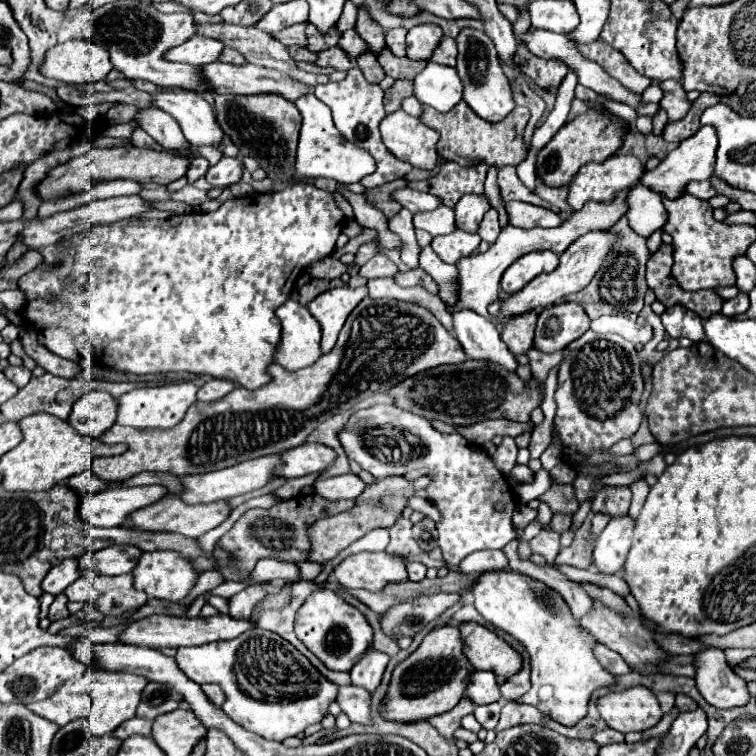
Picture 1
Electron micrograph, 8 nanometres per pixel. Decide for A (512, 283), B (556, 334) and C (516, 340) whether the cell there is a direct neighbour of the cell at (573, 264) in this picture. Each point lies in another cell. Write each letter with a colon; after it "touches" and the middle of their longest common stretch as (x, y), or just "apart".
A: touches (535, 277)
B: touches (549, 306)
C: touches (519, 314)

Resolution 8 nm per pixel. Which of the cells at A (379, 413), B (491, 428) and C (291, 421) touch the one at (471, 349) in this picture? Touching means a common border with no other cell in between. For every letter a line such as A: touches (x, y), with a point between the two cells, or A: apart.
A: apart
B: apart
C: touches (461, 346)

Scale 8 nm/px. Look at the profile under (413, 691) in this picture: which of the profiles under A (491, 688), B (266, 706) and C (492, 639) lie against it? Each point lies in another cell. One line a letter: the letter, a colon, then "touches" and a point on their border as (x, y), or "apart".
A: touches (467, 682)
B: apart
C: touches (462, 648)

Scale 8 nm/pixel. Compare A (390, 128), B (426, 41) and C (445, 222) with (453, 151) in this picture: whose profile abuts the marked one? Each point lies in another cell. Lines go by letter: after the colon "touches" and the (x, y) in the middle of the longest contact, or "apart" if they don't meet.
A: touches (436, 131)
B: apart
C: apart

